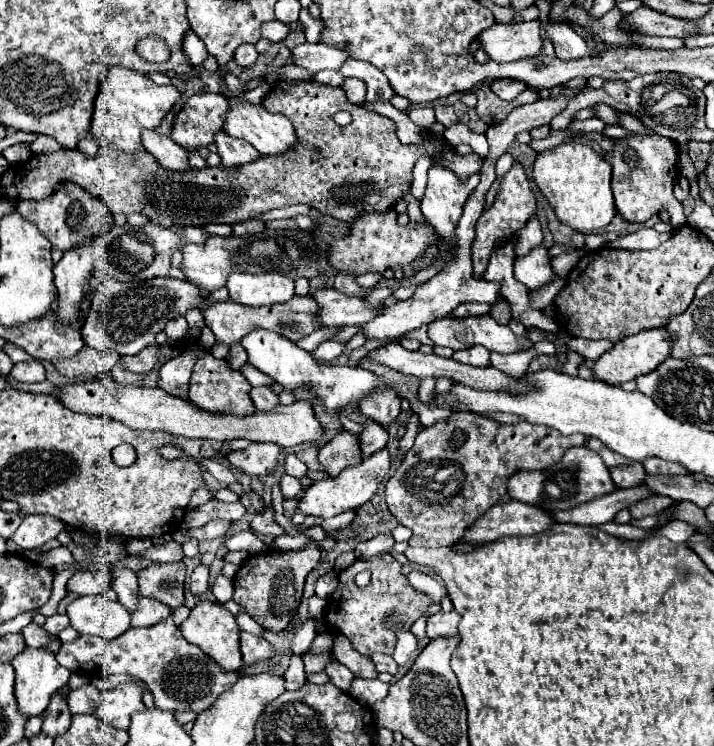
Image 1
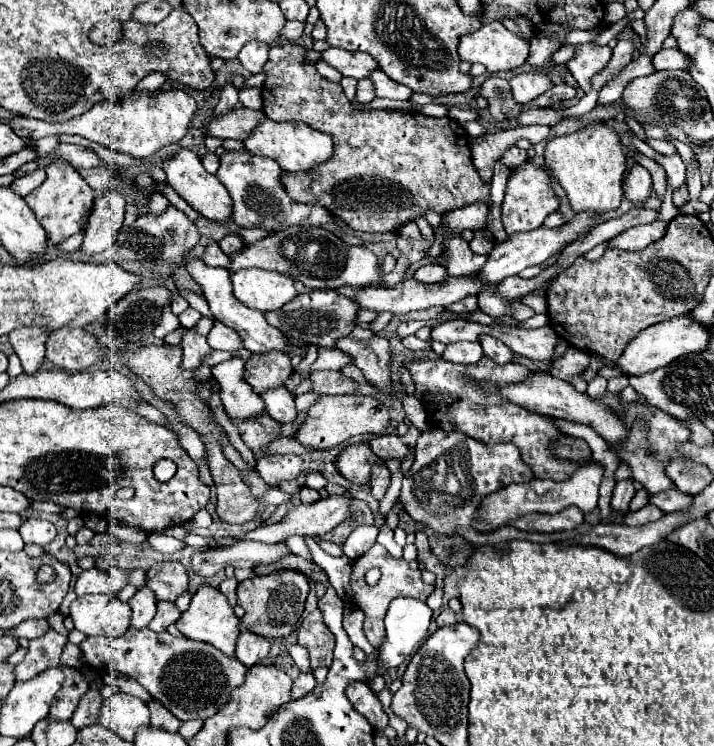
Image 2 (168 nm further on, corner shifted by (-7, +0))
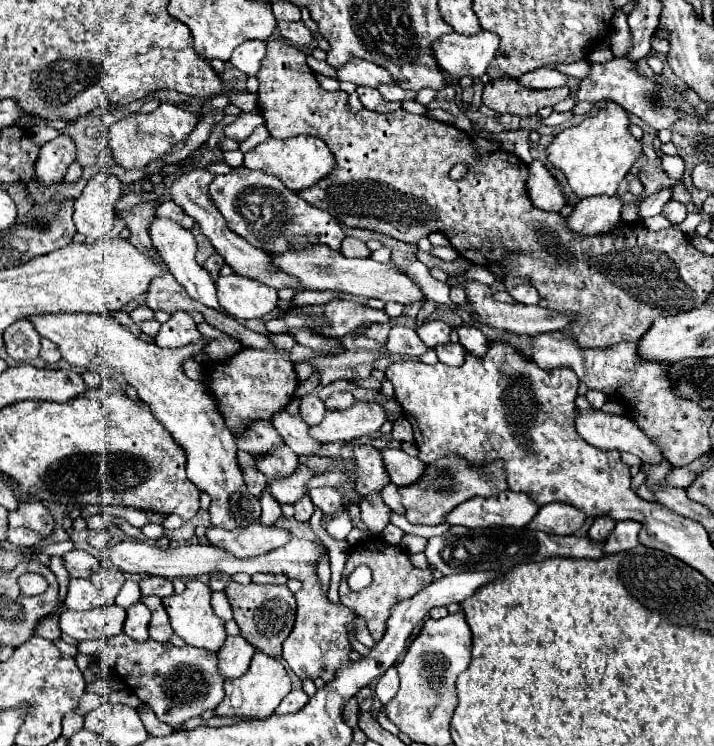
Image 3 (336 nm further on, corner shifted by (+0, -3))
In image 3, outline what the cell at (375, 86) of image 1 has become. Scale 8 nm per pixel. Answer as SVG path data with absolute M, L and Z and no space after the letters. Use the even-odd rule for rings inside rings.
M380 85L378 91L380 91L382 97L388 99L388 101L406 101L406 99L416 99L416 91L402 89L400 85Z

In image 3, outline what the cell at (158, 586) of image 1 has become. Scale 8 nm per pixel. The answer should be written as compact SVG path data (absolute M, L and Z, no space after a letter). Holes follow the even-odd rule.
M142 577L138 581L142 595L156 595L156 597L168 597L174 593L172 581L164 577Z

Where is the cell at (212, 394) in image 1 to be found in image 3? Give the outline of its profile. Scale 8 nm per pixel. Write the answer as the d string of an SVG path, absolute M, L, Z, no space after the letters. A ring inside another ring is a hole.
M282 445L282 453L274 451L274 453L268 453L268 457L256 457L256 463L258 463L258 469L268 477L268 481L278 481L288 477L300 465L296 453L292 453L288 445Z

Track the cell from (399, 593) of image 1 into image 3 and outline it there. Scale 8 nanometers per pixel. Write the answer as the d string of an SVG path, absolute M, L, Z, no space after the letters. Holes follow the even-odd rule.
M374 535L374 537L370 537L370 541L360 543L358 547L354 547L350 551L346 567L342 571L342 581L340 581L340 603L354 609L358 615L362 615L366 619L368 631L374 637L374 641L380 641L382 633L386 631L386 621L390 617L392 605L396 605L402 599L414 597L418 591L428 587L432 581L434 581L434 577L432 577L430 567L428 569L414 567L410 563L410 555L402 547L390 545L380 535ZM358 565L368 565L372 569L372 583L362 591L352 591L346 581L348 581L350 571L354 571Z

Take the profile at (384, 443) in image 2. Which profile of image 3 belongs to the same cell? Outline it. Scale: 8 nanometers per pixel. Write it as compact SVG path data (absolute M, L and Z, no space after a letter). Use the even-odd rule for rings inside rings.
M382 449L380 453L384 457L384 465L386 465L386 471L390 473L392 483L398 487L414 485L426 469L424 461L420 461L418 457L406 455L402 449Z

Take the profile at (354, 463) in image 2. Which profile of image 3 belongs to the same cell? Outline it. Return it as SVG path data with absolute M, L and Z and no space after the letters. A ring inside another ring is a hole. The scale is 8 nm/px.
M358 445L358 447L354 447L354 459L356 459L354 489L360 495L378 493L386 485L390 485L390 475L384 467L384 461L382 461L378 449L374 449L370 445Z

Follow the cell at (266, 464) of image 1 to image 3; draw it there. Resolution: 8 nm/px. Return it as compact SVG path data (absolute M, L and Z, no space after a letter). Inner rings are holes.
M300 465L296 473L292 473L292 477L284 477L284 481L268 483L268 491L272 493L272 497L276 497L278 503L294 505L298 499L308 495L306 483L310 477L314 477L314 473L306 465Z

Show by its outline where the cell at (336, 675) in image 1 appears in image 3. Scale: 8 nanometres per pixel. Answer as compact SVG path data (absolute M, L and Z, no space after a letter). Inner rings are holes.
M356 699L348 701L342 719L346 721L346 725L348 725L350 729L358 729L358 705L356 705Z

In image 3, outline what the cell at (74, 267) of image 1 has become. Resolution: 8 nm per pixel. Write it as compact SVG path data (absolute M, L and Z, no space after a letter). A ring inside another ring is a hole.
M108 169L94 173L82 195L74 201L74 225L90 241L102 239L114 225L114 203L122 195L122 183Z

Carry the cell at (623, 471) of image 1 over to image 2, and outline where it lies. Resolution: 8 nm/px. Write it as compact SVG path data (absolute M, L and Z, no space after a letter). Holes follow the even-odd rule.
M629 478L629 480L621 480L621 482L617 482L617 486L615 486L615 490L613 490L613 500L611 500L611 506L615 508L615 510L621 510L621 512L627 512L627 508L629 508L629 502L631 502L631 498L635 496L635 486L633 486L633 480Z

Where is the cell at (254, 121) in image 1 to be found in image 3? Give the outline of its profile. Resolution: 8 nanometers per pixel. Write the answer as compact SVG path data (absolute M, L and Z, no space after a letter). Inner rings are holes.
M298 135L298 137L284 139L284 141L276 141L274 137L270 137L268 141L256 145L252 151L248 151L244 155L244 167L258 169L258 171L264 171L268 175L274 175L290 191L298 193L300 189L308 189L308 187L316 185L316 181L330 175L334 171L334 167L336 167L336 159L330 153L330 149L324 145L324 141L320 141L316 137Z

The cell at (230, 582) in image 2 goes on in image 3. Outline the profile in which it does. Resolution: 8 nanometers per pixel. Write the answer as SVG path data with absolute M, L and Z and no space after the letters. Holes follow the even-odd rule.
M214 591L212 593L212 609L224 621L232 619L232 609L230 609L230 603L228 603L228 597L226 597L224 591Z

